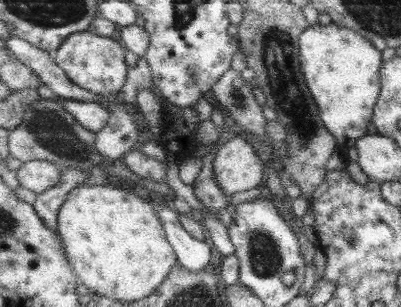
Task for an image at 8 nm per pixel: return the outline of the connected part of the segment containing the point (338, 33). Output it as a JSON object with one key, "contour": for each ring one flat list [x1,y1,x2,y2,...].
{"contour":[[316,24,300,36,302,71,314,94,322,119,338,139,337,151,344,155,366,135,381,99,382,52,364,36,342,25]]}

